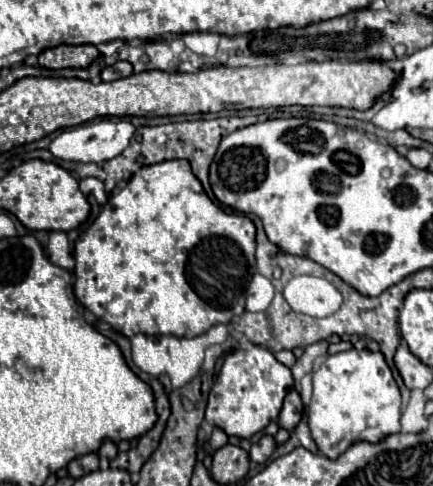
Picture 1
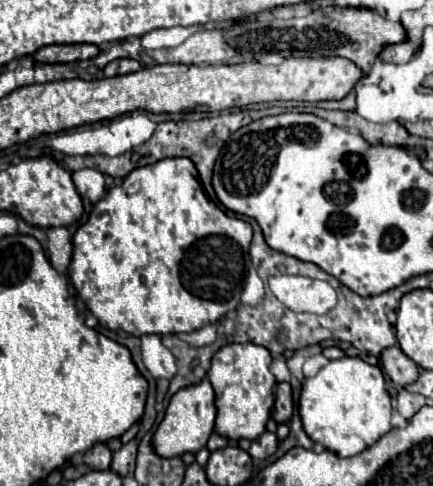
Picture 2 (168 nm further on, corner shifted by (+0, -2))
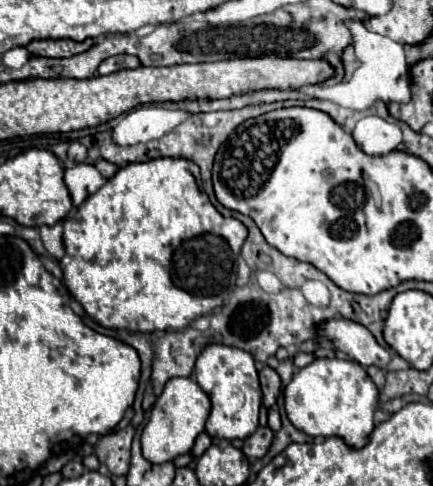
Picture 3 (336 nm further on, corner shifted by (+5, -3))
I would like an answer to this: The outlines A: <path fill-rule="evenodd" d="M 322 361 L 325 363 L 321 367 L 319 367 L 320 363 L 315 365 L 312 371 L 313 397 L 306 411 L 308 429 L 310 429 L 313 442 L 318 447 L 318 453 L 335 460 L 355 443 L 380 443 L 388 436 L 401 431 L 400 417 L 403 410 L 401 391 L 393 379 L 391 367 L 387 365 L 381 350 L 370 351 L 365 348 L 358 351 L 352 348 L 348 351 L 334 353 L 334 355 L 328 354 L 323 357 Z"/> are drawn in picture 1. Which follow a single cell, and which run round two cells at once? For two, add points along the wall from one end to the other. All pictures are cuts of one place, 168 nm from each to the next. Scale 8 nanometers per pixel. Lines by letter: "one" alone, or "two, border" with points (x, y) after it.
A: one

